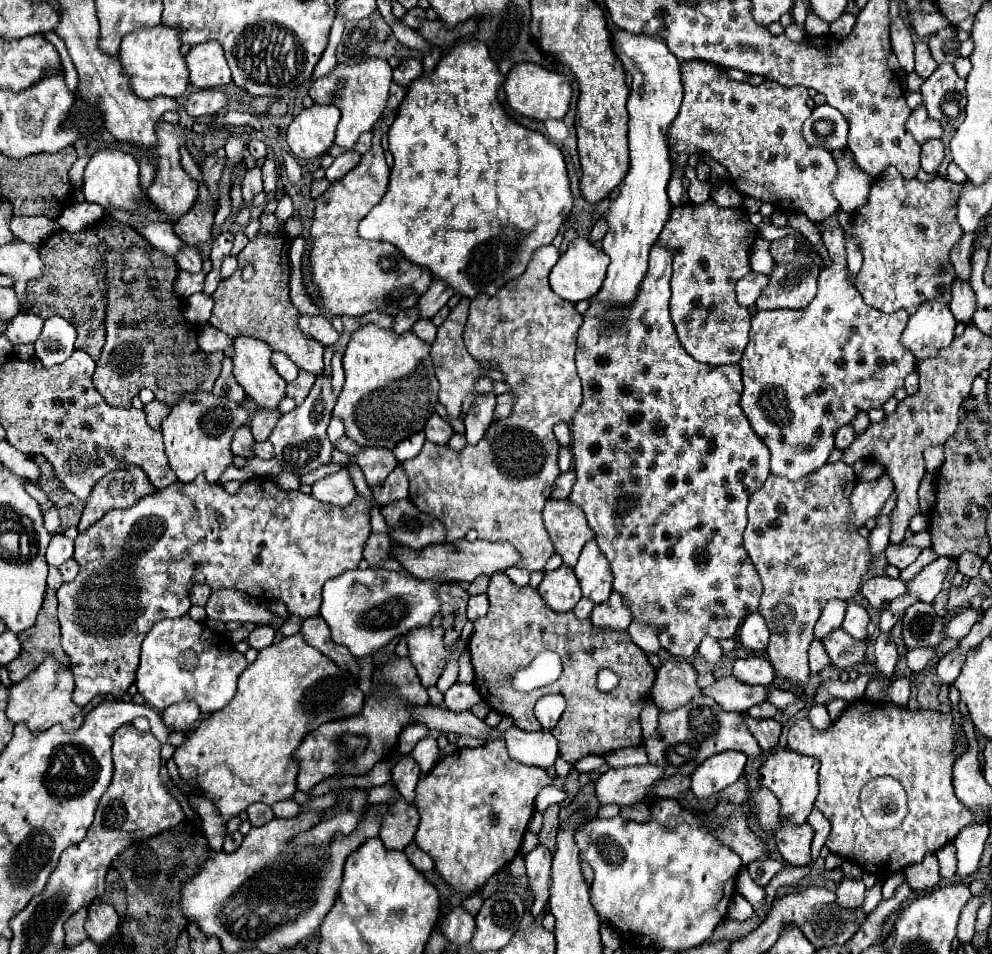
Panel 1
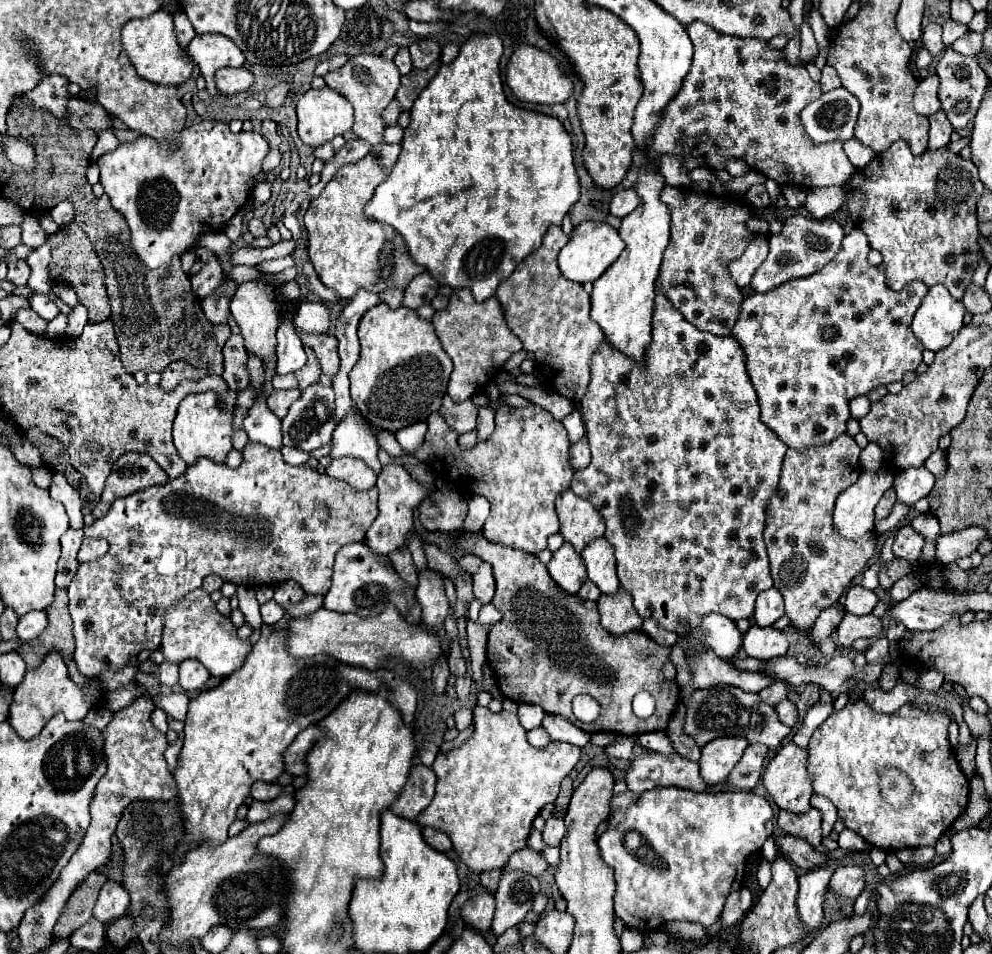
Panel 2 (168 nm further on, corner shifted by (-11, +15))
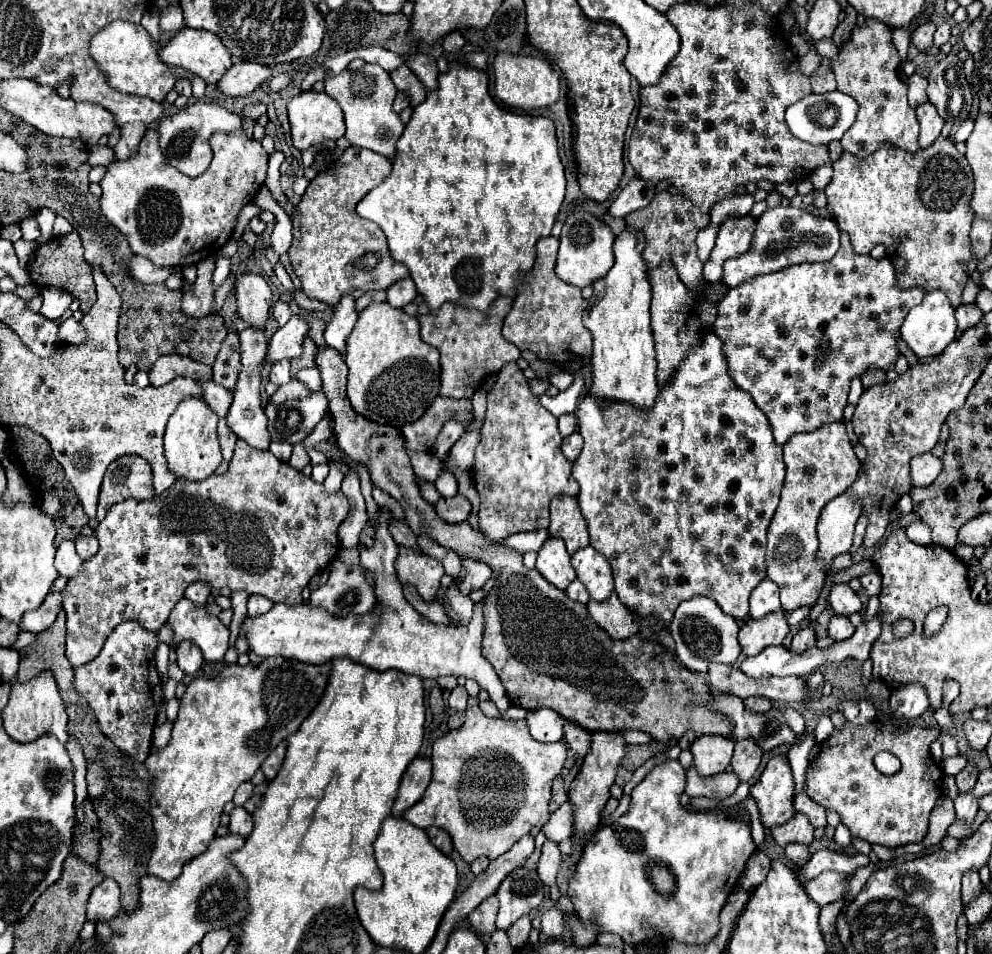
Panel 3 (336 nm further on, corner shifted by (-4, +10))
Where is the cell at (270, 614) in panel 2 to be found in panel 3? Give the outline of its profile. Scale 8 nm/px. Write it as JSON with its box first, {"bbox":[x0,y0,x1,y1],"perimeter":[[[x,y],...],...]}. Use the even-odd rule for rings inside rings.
{"bbox":[248,594,272,618],"perimeter":[[[252,594],[248,600],[248,616],[252,616],[252,618],[266,614],[270,608],[272,608],[272,602],[260,594]]]}

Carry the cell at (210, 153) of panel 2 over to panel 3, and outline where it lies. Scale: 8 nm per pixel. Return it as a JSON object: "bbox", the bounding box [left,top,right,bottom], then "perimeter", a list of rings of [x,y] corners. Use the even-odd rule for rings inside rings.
{"bbox":[100,128,268,268],"perimeter":[[[150,128],[134,156],[130,156],[128,160],[114,160],[110,166],[106,166],[106,174],[100,180],[102,214],[128,238],[128,244],[134,250],[134,254],[148,258],[156,266],[180,268],[184,262],[188,266],[198,264],[208,256],[216,256],[218,250],[232,238],[232,230],[240,208],[254,200],[254,196],[266,180],[268,154],[262,148],[262,144],[254,138],[248,138],[242,128],[230,134],[216,132],[210,138],[210,148],[214,152],[210,168],[204,174],[190,178],[166,162],[158,146],[158,130]]]}

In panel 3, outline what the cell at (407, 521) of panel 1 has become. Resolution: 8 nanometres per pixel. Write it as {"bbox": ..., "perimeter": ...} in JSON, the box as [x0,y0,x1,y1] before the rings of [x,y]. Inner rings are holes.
{"bbox":[434,494,470,524],"perimeter":[[[458,494],[454,498],[442,498],[434,504],[434,508],[436,508],[438,518],[442,518],[444,522],[450,522],[450,524],[464,522],[470,514],[470,502],[462,494]]]}

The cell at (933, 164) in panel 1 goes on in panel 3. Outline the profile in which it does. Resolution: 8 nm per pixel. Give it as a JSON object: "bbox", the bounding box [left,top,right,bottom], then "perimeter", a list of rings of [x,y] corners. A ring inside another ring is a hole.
{"bbox":[916,102,944,148],"perimeter":[[[930,102],[916,108],[918,122],[920,122],[920,148],[928,148],[938,136],[944,126],[944,120],[938,116]]]}

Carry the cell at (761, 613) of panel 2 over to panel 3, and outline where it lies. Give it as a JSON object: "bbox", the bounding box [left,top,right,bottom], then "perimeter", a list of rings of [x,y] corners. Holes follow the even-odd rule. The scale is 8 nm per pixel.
{"bbox":[750,578,780,620],"perimeter":[[[766,578],[750,594],[750,618],[758,620],[758,618],[778,612],[778,610],[780,610],[778,586]]]}

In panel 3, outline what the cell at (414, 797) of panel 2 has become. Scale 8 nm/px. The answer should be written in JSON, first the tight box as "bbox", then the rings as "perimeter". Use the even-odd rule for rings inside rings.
{"bbox":[392,758,432,816],"perimeter":[[[414,758],[410,762],[410,766],[406,768],[402,782],[400,782],[400,790],[398,790],[398,798],[392,806],[392,814],[394,816],[402,816],[410,806],[414,806],[424,790],[430,784],[430,776],[432,776],[432,764],[424,758]]]}

